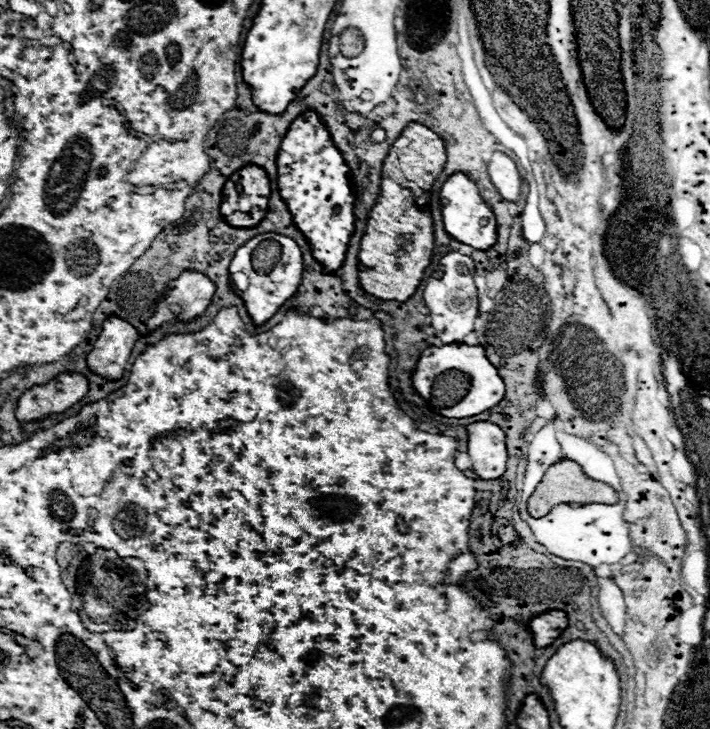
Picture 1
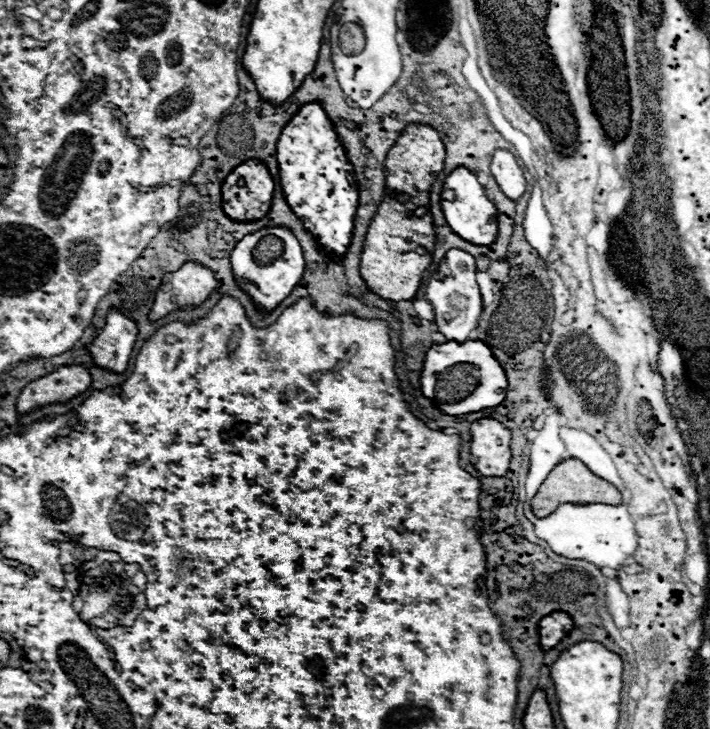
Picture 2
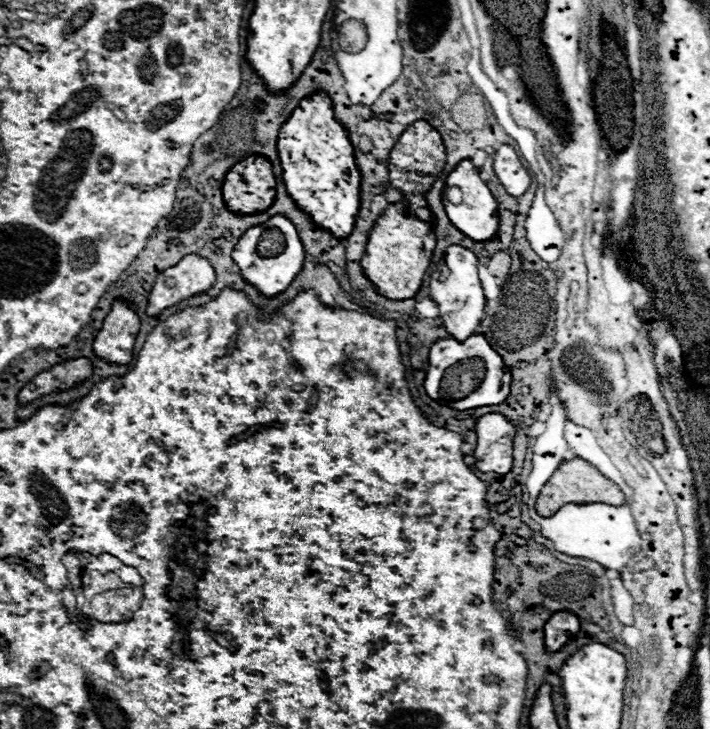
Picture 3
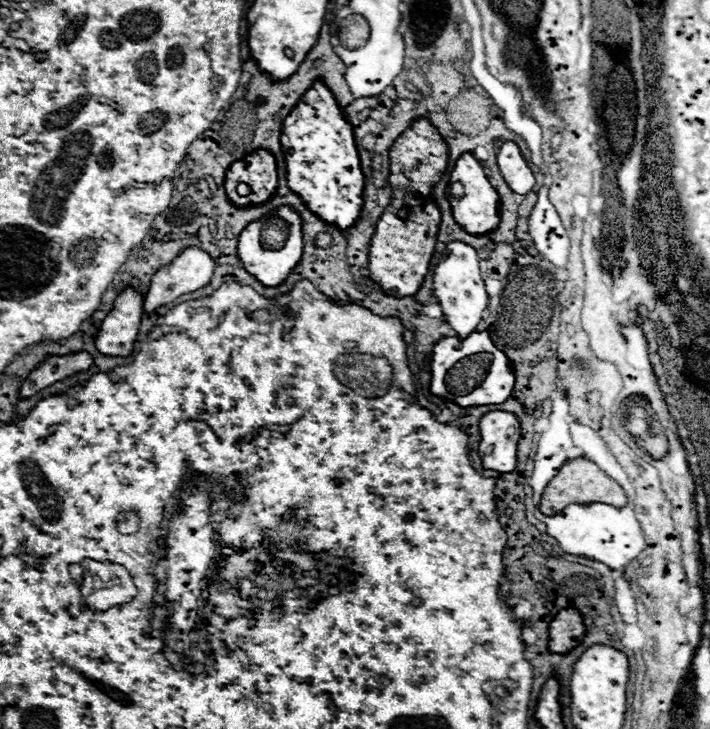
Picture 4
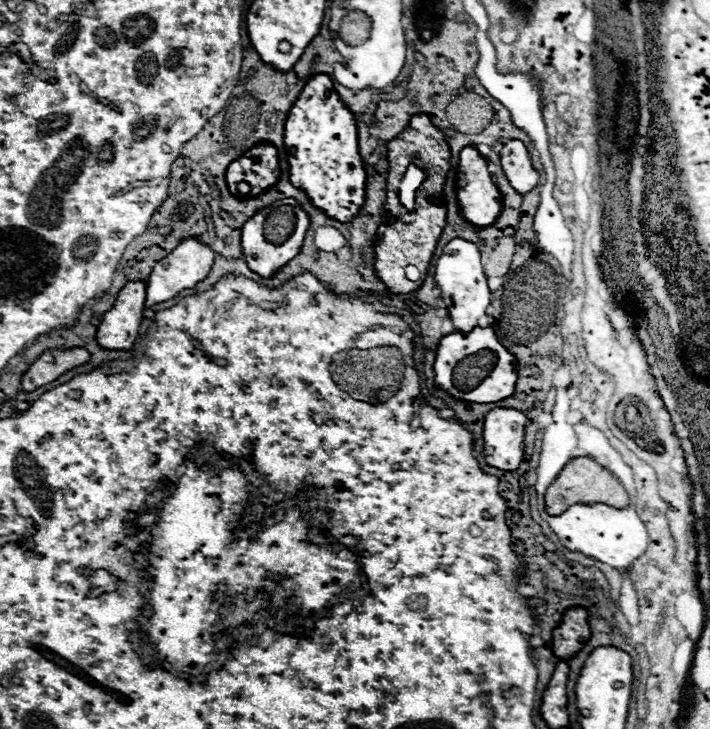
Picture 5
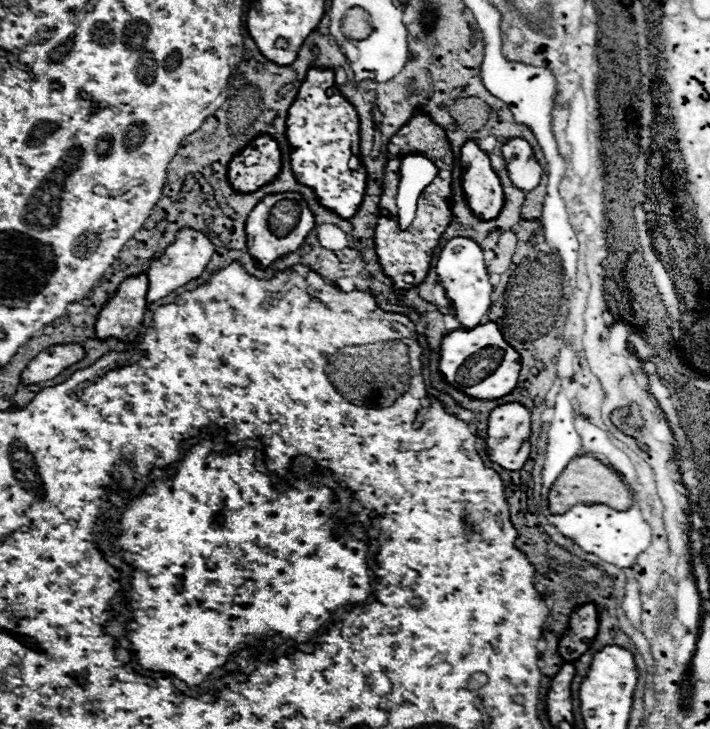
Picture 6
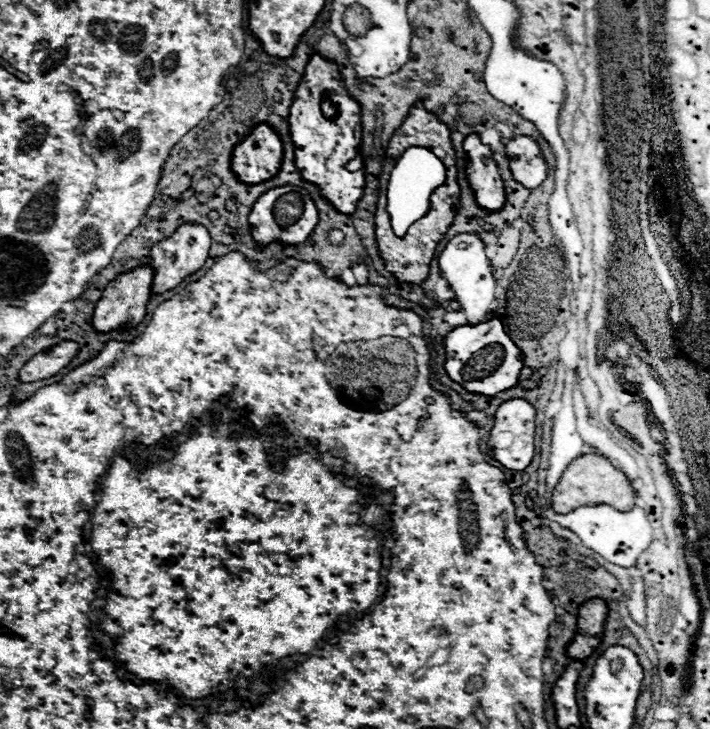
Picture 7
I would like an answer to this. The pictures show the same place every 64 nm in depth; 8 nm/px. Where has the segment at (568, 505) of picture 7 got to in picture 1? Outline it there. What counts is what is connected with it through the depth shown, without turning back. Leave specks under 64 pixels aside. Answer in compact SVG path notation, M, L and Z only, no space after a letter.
M562 460L558 464L554 464L554 468L550 468L550 472L546 472L546 476L542 478L542 482L538 484L538 488L534 490L534 496L530 496L528 500L528 512L534 518L542 518L546 516L554 506L562 504L562 502L580 502L580 504L592 504L592 502L600 502L600 504L616 504L618 502L618 492L598 480L592 480L584 474L584 470L580 468L580 464L572 462L572 460Z

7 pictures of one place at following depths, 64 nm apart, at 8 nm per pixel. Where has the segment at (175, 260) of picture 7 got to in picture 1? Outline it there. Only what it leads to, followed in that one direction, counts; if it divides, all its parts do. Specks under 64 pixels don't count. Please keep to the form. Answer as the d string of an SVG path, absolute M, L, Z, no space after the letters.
M182 272L178 280L170 280L166 296L158 302L158 310L154 312L154 318L148 320L148 328L154 330L166 320L180 318L182 322L190 322L198 314L206 310L212 296L216 292L216 284L200 272Z

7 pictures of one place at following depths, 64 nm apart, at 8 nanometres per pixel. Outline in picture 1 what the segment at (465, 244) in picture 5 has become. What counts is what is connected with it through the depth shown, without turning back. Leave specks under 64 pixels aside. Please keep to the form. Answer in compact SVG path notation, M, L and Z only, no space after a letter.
M448 252L440 264L444 266L444 274L440 280L430 278L424 288L424 302L430 310L434 336L438 336L444 344L464 342L464 338L474 330L474 320L478 318L478 292L474 284L474 260L460 252Z

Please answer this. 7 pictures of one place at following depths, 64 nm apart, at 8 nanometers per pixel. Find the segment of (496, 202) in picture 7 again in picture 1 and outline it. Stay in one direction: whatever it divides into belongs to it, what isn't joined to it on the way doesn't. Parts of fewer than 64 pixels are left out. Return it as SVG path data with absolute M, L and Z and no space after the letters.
M456 172L444 182L440 196L444 198L442 220L444 220L444 228L446 228L446 232L450 232L450 236L454 236L456 240L460 240L472 248L478 248L478 250L488 250L496 242L496 218L494 218L492 208L480 198L480 188L476 182L472 182L466 174Z

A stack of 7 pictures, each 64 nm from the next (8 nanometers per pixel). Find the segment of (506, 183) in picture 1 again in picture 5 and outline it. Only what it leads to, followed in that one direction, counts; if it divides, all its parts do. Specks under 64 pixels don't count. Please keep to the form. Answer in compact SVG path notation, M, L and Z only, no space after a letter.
M508 140L500 150L500 162L512 188L520 194L530 192L538 186L540 172L532 166L528 148L520 140Z

